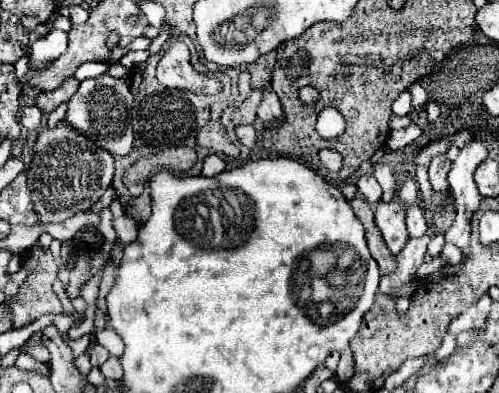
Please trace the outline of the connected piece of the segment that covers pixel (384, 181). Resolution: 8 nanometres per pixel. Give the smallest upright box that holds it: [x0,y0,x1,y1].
[374,164,396,202]

